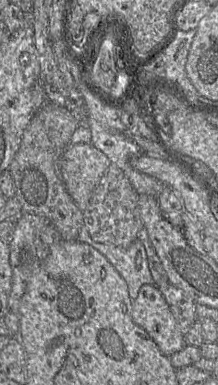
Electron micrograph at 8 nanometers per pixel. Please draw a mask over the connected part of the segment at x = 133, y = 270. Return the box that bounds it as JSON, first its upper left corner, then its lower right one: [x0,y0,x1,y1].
[76,226,153,300]

